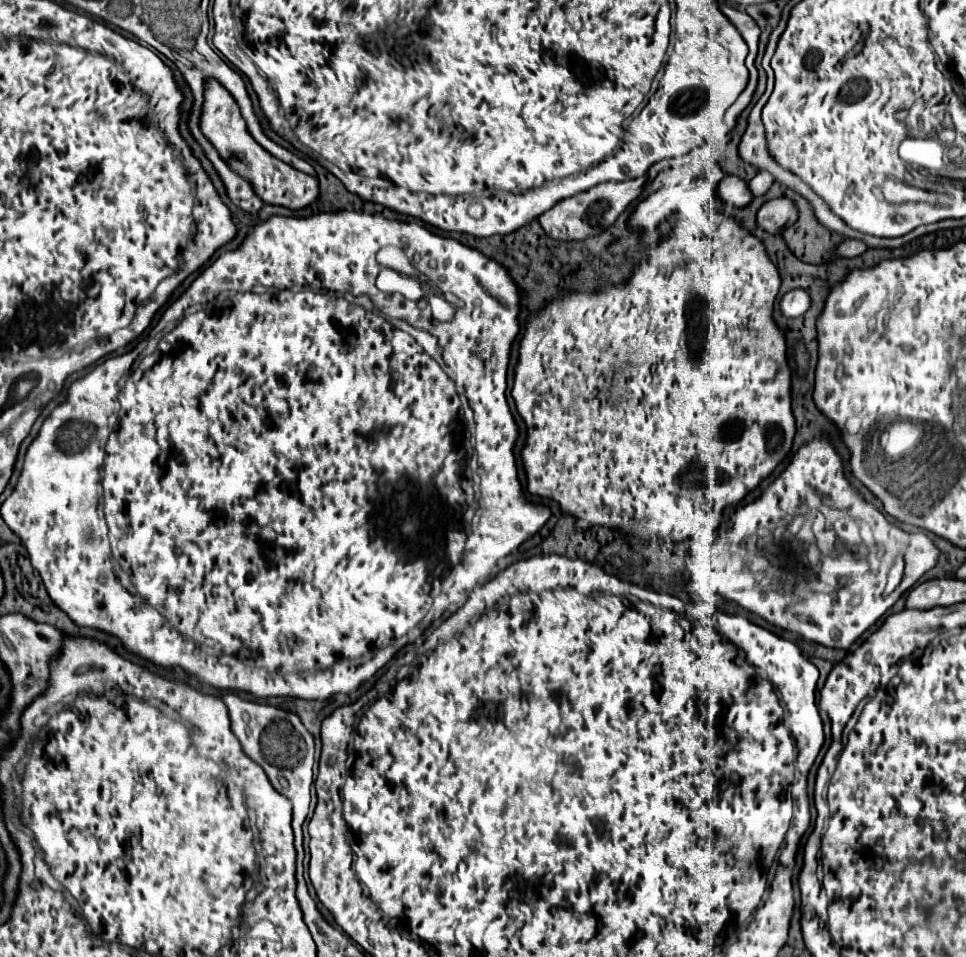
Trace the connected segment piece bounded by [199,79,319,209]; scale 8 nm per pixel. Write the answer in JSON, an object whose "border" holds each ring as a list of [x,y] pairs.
{"border":[[[205,81],[205,101],[199,117],[199,129],[201,133],[213,143],[221,159],[229,165],[231,171],[235,171],[239,177],[251,183],[257,197],[261,197],[265,203],[271,205],[283,205],[289,209],[301,209],[313,203],[319,195],[319,181],[307,173],[297,171],[289,163],[283,163],[281,159],[269,155],[247,131],[245,119],[241,117],[237,101],[233,101],[233,95],[219,85],[219,81]]]}

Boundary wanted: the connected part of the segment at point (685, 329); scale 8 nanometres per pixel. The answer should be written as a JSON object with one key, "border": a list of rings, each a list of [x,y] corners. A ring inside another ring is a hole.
{"border":[[[705,213],[697,219],[683,219],[671,233],[671,237],[667,241],[661,241],[657,247],[651,247],[647,251],[647,263],[643,263],[635,273],[633,277],[629,279],[627,285],[623,287],[607,287],[603,289],[601,293],[569,293],[569,295],[563,295],[559,297],[557,301],[553,301],[549,307],[545,307],[541,313],[537,313],[535,317],[529,319],[527,323],[527,331],[525,331],[525,337],[521,341],[521,351],[519,351],[519,363],[515,367],[515,385],[513,385],[513,397],[515,397],[515,403],[517,403],[517,411],[521,413],[521,417],[525,419],[527,423],[527,445],[523,449],[523,463],[525,463],[525,469],[527,469],[527,489],[531,495],[541,495],[541,497],[549,497],[549,499],[555,499],[561,509],[565,513],[571,513],[577,517],[577,525],[581,529],[587,529],[587,527],[593,527],[593,525],[605,525],[605,527],[617,527],[621,529],[623,533],[631,533],[635,537],[643,537],[643,539],[651,539],[651,537],[663,537],[663,539],[671,539],[671,541],[683,541],[683,539],[691,539],[691,537],[697,537],[697,535],[705,535],[705,533],[713,533],[721,519],[723,519],[723,509],[731,503],[737,503],[741,501],[749,491],[753,491],[761,479],[765,479],[791,451],[791,445],[793,445],[793,435],[795,435],[795,427],[793,427],[793,413],[791,413],[791,369],[787,365],[787,349],[785,349],[785,337],[783,333],[777,329],[777,325],[773,323],[773,303],[775,303],[775,297],[777,297],[777,291],[779,291],[779,285],[781,285],[781,277],[779,277],[779,271],[777,267],[769,261],[767,253],[765,253],[765,247],[759,239],[755,239],[753,235],[749,235],[735,219],[729,219],[729,217],[723,217],[719,213]],[[701,325],[705,325],[705,341],[707,341],[707,349],[705,349],[705,355],[701,357]],[[631,367],[639,373],[639,377],[631,375],[627,377],[625,375],[625,369]],[[605,373],[615,373],[615,379],[613,375],[611,377],[605,377]]]}

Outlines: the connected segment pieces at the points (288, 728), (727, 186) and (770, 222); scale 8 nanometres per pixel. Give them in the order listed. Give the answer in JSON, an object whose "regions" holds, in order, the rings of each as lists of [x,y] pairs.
{"regions":[[[[225,693],[223,703],[229,709],[229,719],[231,719],[231,731],[239,739],[243,751],[247,757],[251,757],[263,771],[267,773],[271,785],[285,795],[291,805],[293,805],[293,831],[295,831],[295,849],[297,849],[297,899],[307,901],[311,899],[307,893],[305,879],[301,875],[301,859],[303,859],[303,821],[309,813],[309,791],[313,783],[313,763],[315,763],[315,745],[313,745],[313,735],[303,727],[297,715],[287,713],[283,709],[271,707],[271,705],[261,705],[253,703],[247,699],[241,699],[235,693]]],[[[723,177],[719,183],[719,199],[727,205],[733,205],[737,209],[751,203],[751,193],[747,189],[747,183],[739,177]]],[[[785,197],[781,199],[773,199],[767,201],[759,213],[757,213],[757,225],[771,235],[781,233],[787,225],[793,225],[797,221],[797,209],[793,207],[793,203]]]]}

